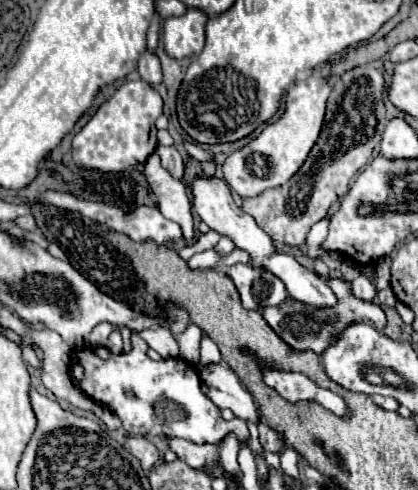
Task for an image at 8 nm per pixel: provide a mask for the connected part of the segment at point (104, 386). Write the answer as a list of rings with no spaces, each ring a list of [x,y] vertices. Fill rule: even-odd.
[[[130,336],[132,350],[114,354],[106,346],[94,346],[94,348],[82,348],[72,354],[72,366],[70,374],[78,388],[90,396],[94,402],[110,408],[120,420],[122,428],[130,434],[140,434],[140,436],[172,436],[172,438],[184,438],[192,442],[220,442],[228,432],[236,432],[238,438],[248,436],[248,428],[244,420],[230,420],[224,422],[220,416],[220,410],[202,394],[200,390],[200,378],[194,366],[190,366],[182,358],[168,358],[168,360],[152,360],[148,356],[148,344],[138,336]]]

